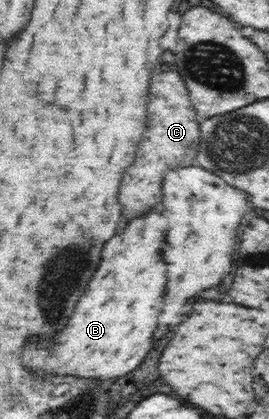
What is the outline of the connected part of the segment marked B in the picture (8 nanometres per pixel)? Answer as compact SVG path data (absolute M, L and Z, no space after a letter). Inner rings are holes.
M152 211L144 217L132 219L122 235L112 237L102 251L102 263L96 269L96 275L90 279L86 293L76 303L76 315L68 319L68 325L60 331L60 335L52 337L52 347L44 347L40 337L30 337L20 359L24 367L32 369L40 377L52 377L52 375L72 375L72 377L86 377L86 379L116 379L132 369L136 369L148 349L152 347L152 335L158 325L158 315L162 307L162 295L166 289L166 265L162 263L160 249L164 247L164 233L168 222L158 211Z

